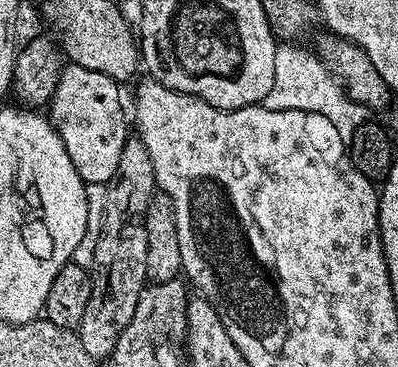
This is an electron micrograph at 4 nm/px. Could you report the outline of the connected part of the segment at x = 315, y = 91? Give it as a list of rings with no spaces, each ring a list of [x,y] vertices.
[[[279,43],[275,47],[272,88],[262,105],[270,111],[302,110],[324,115],[344,138],[348,138],[354,133],[354,127],[367,119],[368,110],[346,95],[343,83],[331,74],[318,55],[300,47],[295,43]]]

